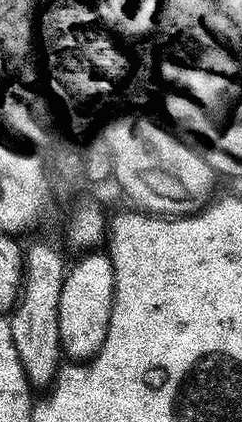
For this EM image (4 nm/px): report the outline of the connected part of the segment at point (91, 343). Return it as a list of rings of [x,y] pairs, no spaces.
[[[92,251],[64,274],[64,286],[58,303],[60,348],[73,362],[91,361],[106,343],[112,304],[116,298],[116,276],[107,252]]]

